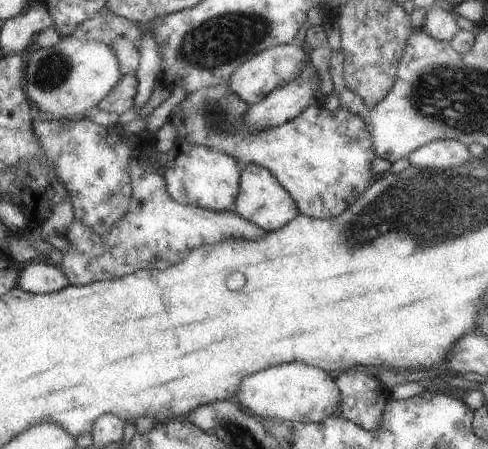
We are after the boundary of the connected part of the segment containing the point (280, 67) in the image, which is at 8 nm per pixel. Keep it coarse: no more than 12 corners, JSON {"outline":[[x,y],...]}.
{"outline":[[289,42],[241,64],[229,89],[247,105],[292,82],[308,54]]}

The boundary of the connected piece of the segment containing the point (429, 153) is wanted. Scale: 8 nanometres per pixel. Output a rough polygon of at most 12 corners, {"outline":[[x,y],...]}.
{"outline":[[438,139],[407,157],[415,168],[446,170],[466,165],[463,142]]}

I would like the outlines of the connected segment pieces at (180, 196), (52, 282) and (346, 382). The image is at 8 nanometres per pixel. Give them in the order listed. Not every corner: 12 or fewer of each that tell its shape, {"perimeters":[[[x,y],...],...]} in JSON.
{"perimeters":[[[191,143],[164,164],[176,202],[233,210],[233,156]],[[30,260],[17,286],[26,293],[53,293],[68,285],[58,264]],[[348,369],[335,378],[338,414],[366,430],[382,424],[387,391]]]}

